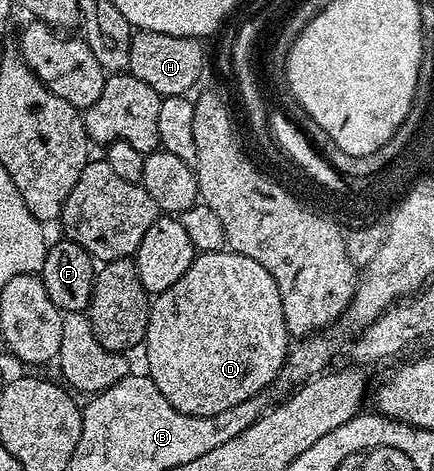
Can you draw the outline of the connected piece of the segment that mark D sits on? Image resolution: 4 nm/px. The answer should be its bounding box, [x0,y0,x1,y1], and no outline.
[143,251,291,416]

